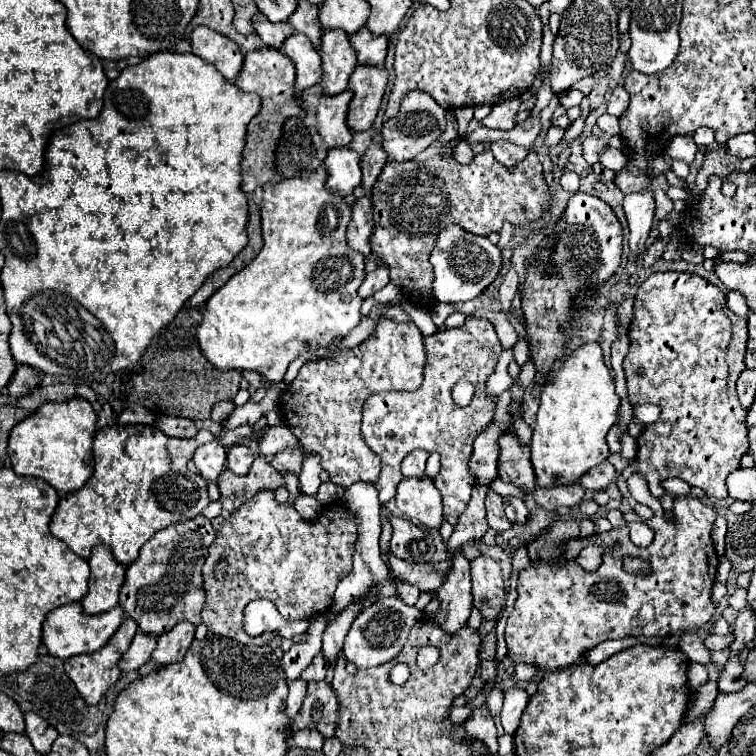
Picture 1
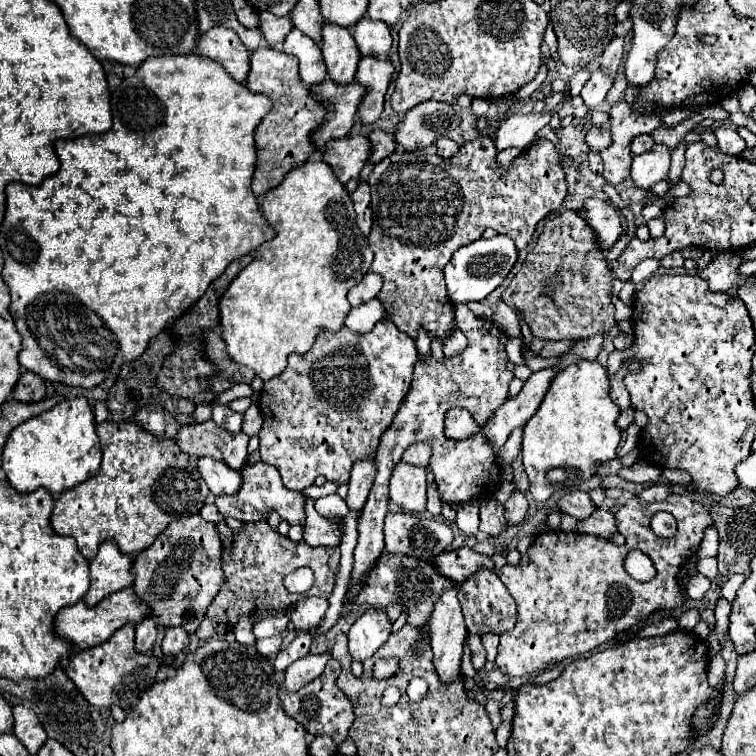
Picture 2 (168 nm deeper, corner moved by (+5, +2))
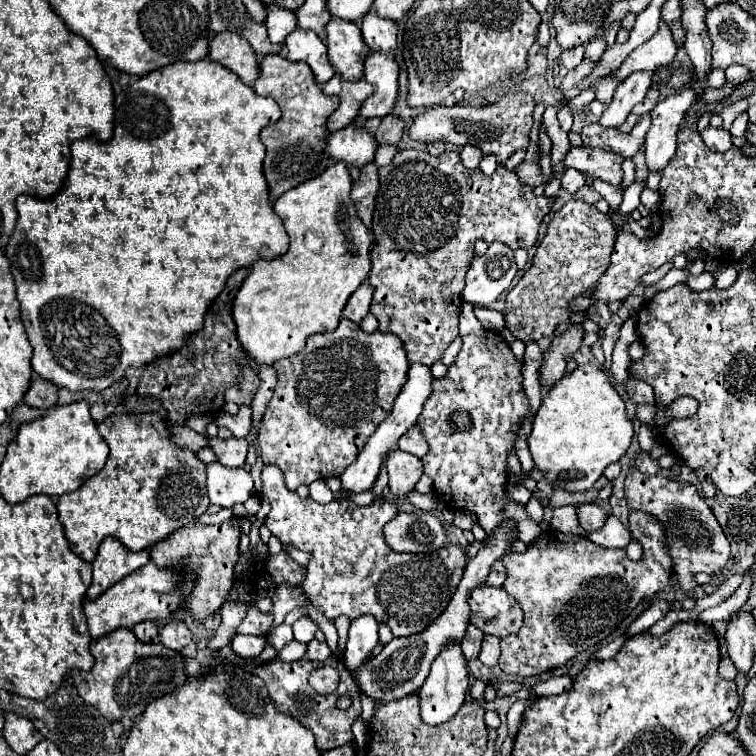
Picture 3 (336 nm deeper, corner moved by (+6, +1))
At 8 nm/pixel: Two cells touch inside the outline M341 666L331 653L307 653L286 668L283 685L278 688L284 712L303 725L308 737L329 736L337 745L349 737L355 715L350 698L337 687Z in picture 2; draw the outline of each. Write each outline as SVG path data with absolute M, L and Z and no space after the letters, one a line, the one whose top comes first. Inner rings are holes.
M327 652L304 654L304 657L297 659L286 668L282 686L286 690L297 691L300 687L304 687L308 682L316 679L316 676L321 675L331 658L331 653Z
M331 658L321 675L316 676L316 679L308 682L304 687L300 687L297 691L286 690L283 686L278 688L278 697L284 712L303 725L308 737L329 736L337 745L349 737L349 729L355 718L352 701L337 687L340 670L340 663Z

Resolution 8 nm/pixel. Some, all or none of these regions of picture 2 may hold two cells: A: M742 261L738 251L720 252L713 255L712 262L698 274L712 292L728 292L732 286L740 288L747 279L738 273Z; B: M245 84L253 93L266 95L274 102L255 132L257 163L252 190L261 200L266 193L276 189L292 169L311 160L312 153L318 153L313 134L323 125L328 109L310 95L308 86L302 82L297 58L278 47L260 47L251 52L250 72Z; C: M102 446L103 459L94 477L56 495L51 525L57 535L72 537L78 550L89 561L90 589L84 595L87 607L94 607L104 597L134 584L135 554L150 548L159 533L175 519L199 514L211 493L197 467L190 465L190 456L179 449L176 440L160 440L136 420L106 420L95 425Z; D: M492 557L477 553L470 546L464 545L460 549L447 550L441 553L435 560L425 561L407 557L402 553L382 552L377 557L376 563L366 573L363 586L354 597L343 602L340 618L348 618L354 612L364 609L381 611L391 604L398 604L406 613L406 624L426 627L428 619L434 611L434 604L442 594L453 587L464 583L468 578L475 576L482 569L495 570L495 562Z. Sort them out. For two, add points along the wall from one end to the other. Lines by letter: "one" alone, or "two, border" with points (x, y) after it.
A: one
B: one
C: two, border (134, 554), (123, 552), (111, 538), (106, 538), (98, 546), (95, 555), (89, 562)
D: two, border (434, 561), (436, 567), (444, 575), (458, 584)

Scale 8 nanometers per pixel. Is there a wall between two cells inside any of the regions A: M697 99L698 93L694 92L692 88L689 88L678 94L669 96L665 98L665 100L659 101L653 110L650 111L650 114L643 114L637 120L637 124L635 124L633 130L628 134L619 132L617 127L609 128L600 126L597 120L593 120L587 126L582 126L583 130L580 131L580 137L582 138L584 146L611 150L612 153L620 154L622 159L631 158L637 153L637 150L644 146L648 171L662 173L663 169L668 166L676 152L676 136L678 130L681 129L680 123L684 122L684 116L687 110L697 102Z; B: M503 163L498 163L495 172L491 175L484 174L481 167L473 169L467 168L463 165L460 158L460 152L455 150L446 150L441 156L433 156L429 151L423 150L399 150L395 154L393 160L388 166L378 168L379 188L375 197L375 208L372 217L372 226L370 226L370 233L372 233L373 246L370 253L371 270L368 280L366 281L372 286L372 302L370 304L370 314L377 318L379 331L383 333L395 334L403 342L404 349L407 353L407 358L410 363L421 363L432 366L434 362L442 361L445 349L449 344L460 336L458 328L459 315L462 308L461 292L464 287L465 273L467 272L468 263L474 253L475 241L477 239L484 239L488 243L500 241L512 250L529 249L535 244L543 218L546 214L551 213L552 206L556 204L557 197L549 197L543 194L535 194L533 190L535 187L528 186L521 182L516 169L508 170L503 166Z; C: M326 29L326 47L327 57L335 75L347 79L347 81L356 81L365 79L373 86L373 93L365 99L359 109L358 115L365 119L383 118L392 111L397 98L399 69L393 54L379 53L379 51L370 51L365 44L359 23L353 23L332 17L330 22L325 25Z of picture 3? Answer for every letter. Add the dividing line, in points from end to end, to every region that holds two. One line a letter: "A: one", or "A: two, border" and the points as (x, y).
A: two, border (650, 114), (651, 123), (643, 139), (644, 145)
B: one
C: two, border (371, 52), (363, 63), (364, 78)

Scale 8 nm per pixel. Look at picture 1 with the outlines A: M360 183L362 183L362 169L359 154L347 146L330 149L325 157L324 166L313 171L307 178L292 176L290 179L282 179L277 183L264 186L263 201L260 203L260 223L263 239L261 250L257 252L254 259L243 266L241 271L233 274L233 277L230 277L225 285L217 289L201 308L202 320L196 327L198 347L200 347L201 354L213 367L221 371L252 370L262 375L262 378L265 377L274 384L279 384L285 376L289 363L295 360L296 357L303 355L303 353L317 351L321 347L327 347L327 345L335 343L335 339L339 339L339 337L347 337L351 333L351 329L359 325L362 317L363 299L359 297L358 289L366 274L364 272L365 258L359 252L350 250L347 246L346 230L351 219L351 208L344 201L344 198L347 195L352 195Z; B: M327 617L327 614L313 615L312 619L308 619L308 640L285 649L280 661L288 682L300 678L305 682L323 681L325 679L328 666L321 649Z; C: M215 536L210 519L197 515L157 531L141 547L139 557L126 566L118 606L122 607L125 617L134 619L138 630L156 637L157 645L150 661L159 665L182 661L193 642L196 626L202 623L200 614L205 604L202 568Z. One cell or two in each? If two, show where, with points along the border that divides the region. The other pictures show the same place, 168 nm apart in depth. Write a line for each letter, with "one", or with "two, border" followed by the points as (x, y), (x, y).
A: two, border (324, 166), (323, 168), (326, 172), (324, 186), (331, 192), (344, 197)
B: two, border (320, 652), (301, 671), (300, 677)
C: two, border (196, 625), (186, 620), (180, 620), (156, 637)

